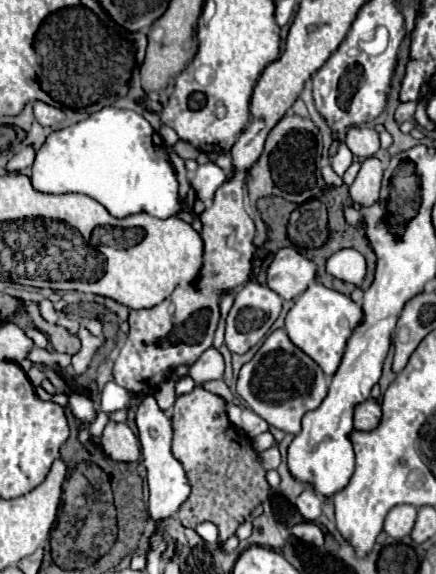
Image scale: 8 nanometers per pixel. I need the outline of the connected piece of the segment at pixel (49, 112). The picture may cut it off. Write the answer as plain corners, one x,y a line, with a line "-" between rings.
34,102
34,116
42,126
48,126
48,128
66,118
62,108
54,108
54,106
44,104
44,102

